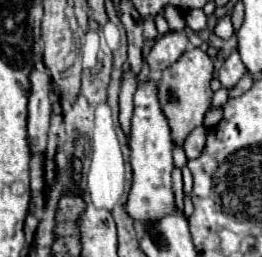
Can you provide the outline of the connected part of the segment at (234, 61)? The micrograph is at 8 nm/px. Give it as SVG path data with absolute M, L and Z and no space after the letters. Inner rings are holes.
M233 52L233 54L223 62L223 66L221 66L221 70L219 70L219 82L229 90L229 88L233 88L233 86L241 80L243 74L245 74L245 66L243 66L239 54Z

